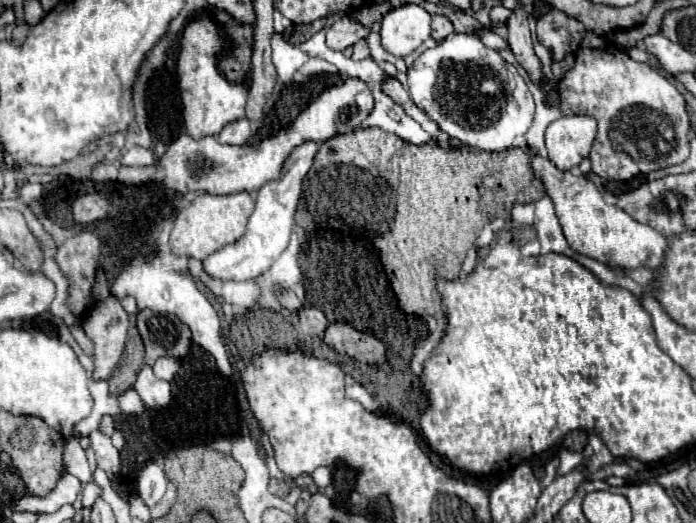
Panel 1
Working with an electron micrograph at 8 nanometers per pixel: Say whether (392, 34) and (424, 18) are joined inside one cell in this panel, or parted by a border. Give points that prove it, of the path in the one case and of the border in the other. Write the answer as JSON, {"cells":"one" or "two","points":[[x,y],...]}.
{"cells":"one","points":[[393,38]]}

